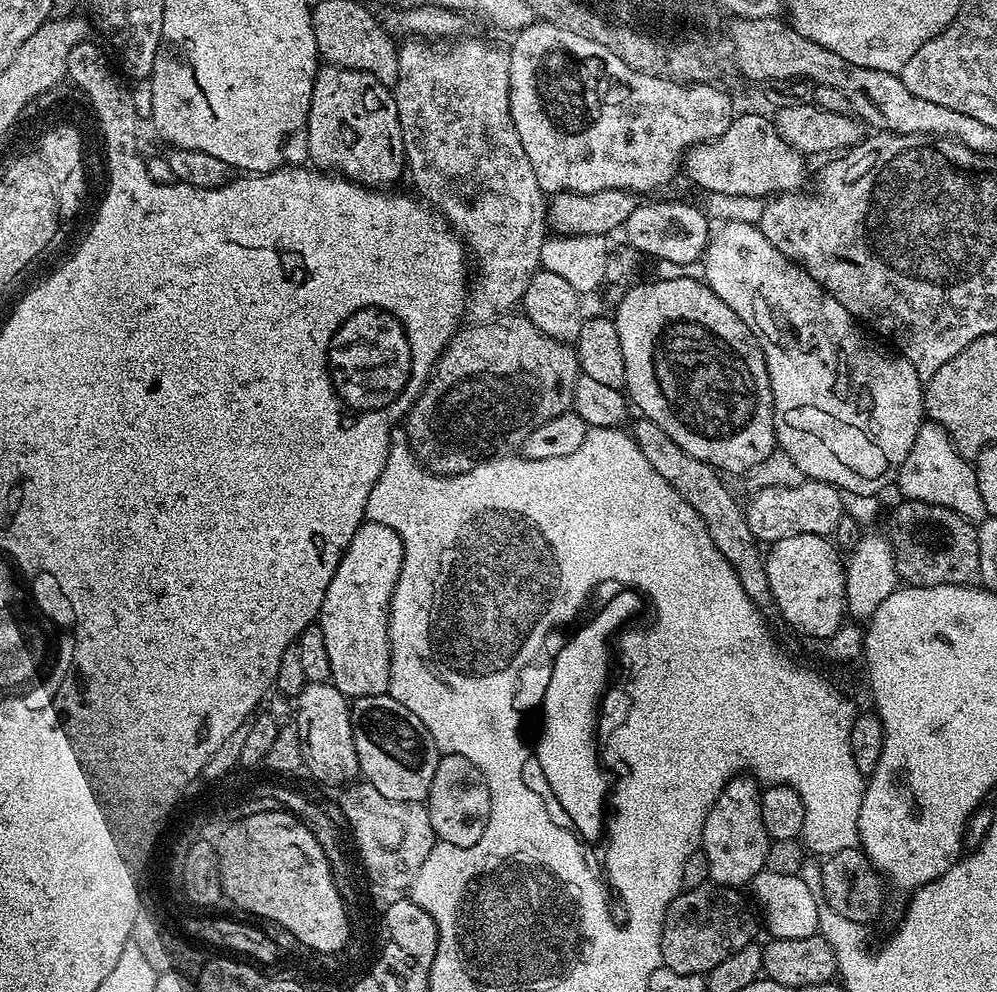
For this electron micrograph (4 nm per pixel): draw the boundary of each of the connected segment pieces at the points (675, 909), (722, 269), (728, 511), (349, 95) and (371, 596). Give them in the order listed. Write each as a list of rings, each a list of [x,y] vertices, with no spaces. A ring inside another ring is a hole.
[[[709,882],[697,888],[684,888],[680,895],[672,899],[667,914],[664,916],[664,929],[660,939],[660,958],[663,967],[674,970],[674,974],[690,974],[691,976],[704,976],[718,962],[726,962],[742,946],[753,943],[756,928],[752,925],[752,916],[748,913],[748,904],[739,896],[735,887],[724,887]]]
[[[724,222],[711,233],[702,255],[707,287],[722,298],[746,328],[751,330],[755,343],[762,346],[762,359],[770,377],[770,407],[788,412],[792,424],[816,432],[836,456],[796,456],[796,465],[809,480],[824,480],[837,488],[857,494],[880,494],[887,484],[895,481],[904,456],[910,454],[914,438],[925,419],[924,384],[914,366],[899,354],[887,356],[864,341],[861,325],[829,292],[808,273],[808,269],[787,260],[782,253],[760,233],[759,227],[746,222]],[[792,408],[816,408],[816,420],[796,420]]]
[[[636,418],[632,428],[630,427],[630,435],[642,450],[646,462],[650,462],[650,466],[654,466],[654,470],[658,470],[658,474],[666,478],[668,485],[702,518],[712,541],[738,574],[738,582],[742,582],[742,590],[746,590],[748,597],[758,606],[771,605],[772,591],[766,578],[761,545],[748,528],[744,508],[736,505],[735,498],[728,493],[727,486],[720,481],[721,473],[712,465],[686,454],[686,450],[682,450],[682,446],[678,446],[678,442],[674,442],[674,438],[670,438],[670,434],[666,434],[666,430],[662,430],[662,426],[654,422]]]
[[[321,67],[316,74],[308,111],[308,160],[317,169],[329,174],[339,174],[345,180],[362,184],[365,188],[384,190],[392,186],[406,172],[402,126],[395,95],[365,72],[349,68]]]
[[[365,522],[350,538],[350,546],[342,553],[334,578],[330,578],[318,623],[332,671],[330,683],[344,696],[383,696],[388,691],[392,661],[388,611],[403,561],[400,535],[390,526]]]

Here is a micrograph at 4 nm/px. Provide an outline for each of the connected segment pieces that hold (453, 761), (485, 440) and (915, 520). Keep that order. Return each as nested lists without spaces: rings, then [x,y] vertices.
[[[441,755],[438,770],[434,770],[434,782],[430,782],[430,790],[432,826],[439,839],[459,848],[474,846],[474,842],[482,838],[482,830],[486,830],[490,814],[488,784],[482,778],[478,766],[474,766],[470,758]]]
[[[505,314],[497,316],[494,320],[472,322],[469,325],[469,328],[461,327],[449,340],[448,345],[444,347],[444,351],[436,359],[436,367],[433,368],[432,375],[428,377],[424,388],[420,391],[420,397],[412,402],[412,408],[402,421],[402,431],[408,437],[413,456],[427,471],[438,476],[466,474],[470,470],[474,470],[474,466],[478,466],[486,460],[519,449],[523,445],[524,439],[538,426],[550,422],[550,418],[558,418],[558,414],[567,412],[573,407],[572,395],[576,392],[576,379],[581,379],[582,376],[575,347],[571,343],[561,342],[542,334],[542,330],[538,330],[538,326],[534,326],[534,322],[530,322],[528,317],[523,314]]]
[[[905,499],[899,503],[886,524],[888,536],[896,532],[892,550],[899,579],[914,588],[943,584],[975,585],[981,579],[977,525],[941,504]]]

